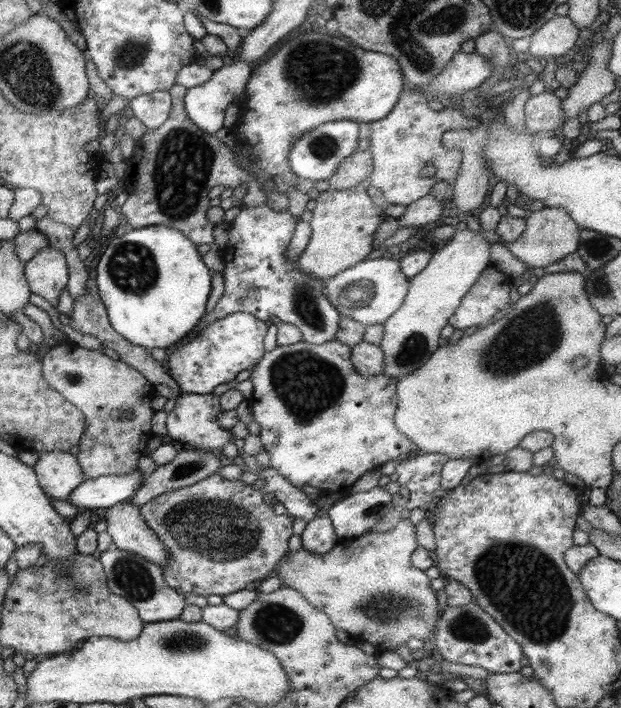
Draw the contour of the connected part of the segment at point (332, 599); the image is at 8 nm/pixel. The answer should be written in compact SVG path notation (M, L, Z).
M400 519L395 527L387 532L367 532L361 536L353 537L351 539L337 541L332 546L331 550L325 552L325 554L311 554L307 550L299 549L295 550L293 554L285 554L285 557L281 558L276 564L276 568L271 577L279 579L282 583L282 587L292 588L303 595L303 598L311 606L314 606L317 610L323 611L323 614L327 615L327 618L331 621L331 624L335 627L335 630L344 630L348 635L362 636L361 640L372 644L377 652L393 651L401 645L407 646L407 640L409 638L417 638L419 640L427 640L435 634L437 621L441 618L441 611L438 610L437 600L435 596L435 590L431 588L430 581L426 578L423 571L414 568L411 564L411 553L417 548L417 540L415 535L415 526L409 522L408 519Z

